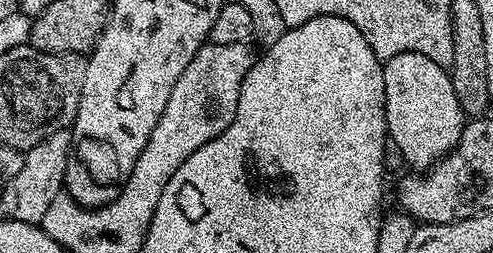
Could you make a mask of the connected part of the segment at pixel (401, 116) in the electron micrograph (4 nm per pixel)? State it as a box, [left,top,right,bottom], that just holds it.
[383,52,467,171]

